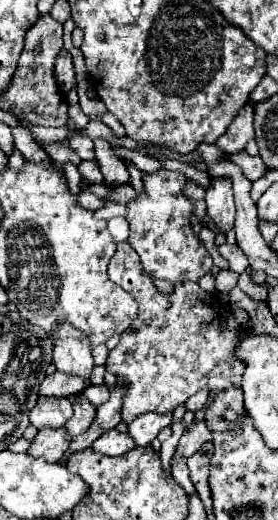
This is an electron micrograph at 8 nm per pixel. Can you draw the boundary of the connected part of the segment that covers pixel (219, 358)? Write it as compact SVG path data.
M118 242L116 254L108 264L108 278L126 288L138 302L138 318L134 326L120 336L120 342L110 350L104 368L124 382L122 422L130 424L144 412L166 414L182 406L188 396L202 388L214 392L206 406L206 426L210 432L240 430L240 416L244 414L240 380L246 364L236 358L236 346L242 340L238 330L222 328L228 312L218 294L204 292L198 282L180 282L174 294L162 294L142 274L138 254L128 242Z

